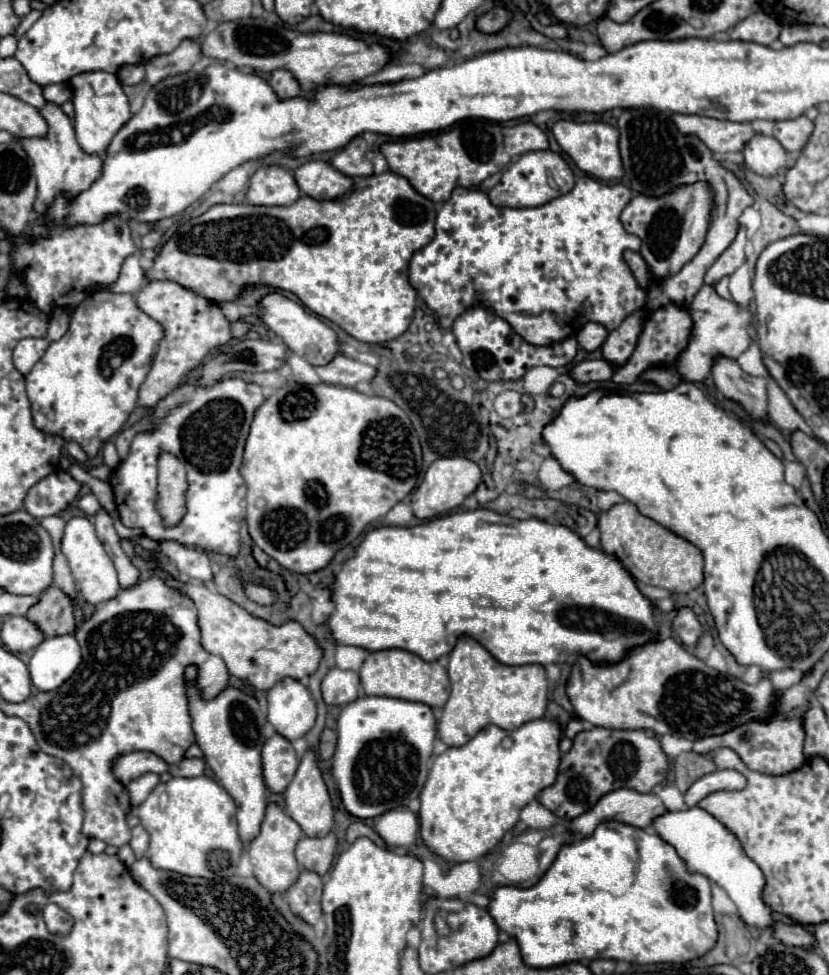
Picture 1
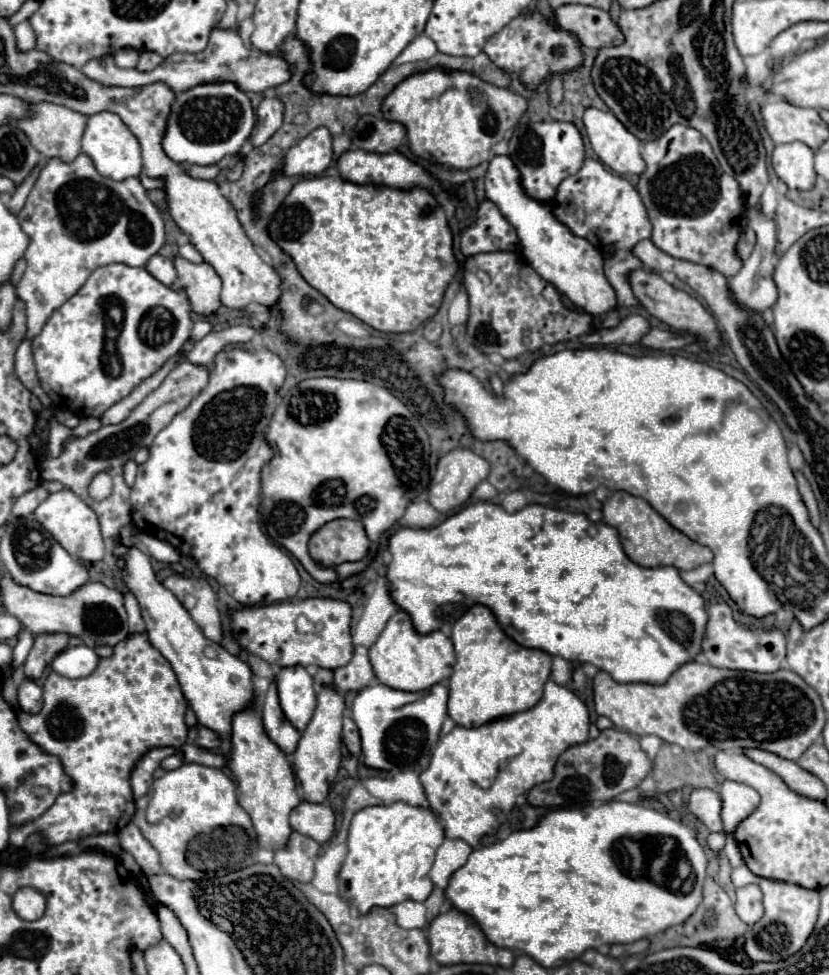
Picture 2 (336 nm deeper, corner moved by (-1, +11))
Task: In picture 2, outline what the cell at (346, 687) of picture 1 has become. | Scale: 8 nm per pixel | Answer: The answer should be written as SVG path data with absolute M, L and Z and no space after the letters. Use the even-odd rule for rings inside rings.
M354 647L350 663L334 669L334 687L342 693L360 691L368 687L372 681L374 681L374 673L366 647Z

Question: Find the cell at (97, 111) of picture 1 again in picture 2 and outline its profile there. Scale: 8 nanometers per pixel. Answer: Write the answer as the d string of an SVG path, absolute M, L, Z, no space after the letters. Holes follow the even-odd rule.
M102 111L98 115L90 115L86 123L86 131L82 135L82 151L90 155L100 175L122 181L126 177L138 177L142 173L142 157L140 157L140 143L134 133L118 119L118 115Z

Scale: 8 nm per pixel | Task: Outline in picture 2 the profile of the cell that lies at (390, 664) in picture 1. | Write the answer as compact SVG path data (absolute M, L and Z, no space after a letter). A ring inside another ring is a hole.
M396 611L386 623L378 641L370 647L370 663L382 685L398 691L424 691L452 675L454 647L442 631L418 635L410 617L404 611Z

